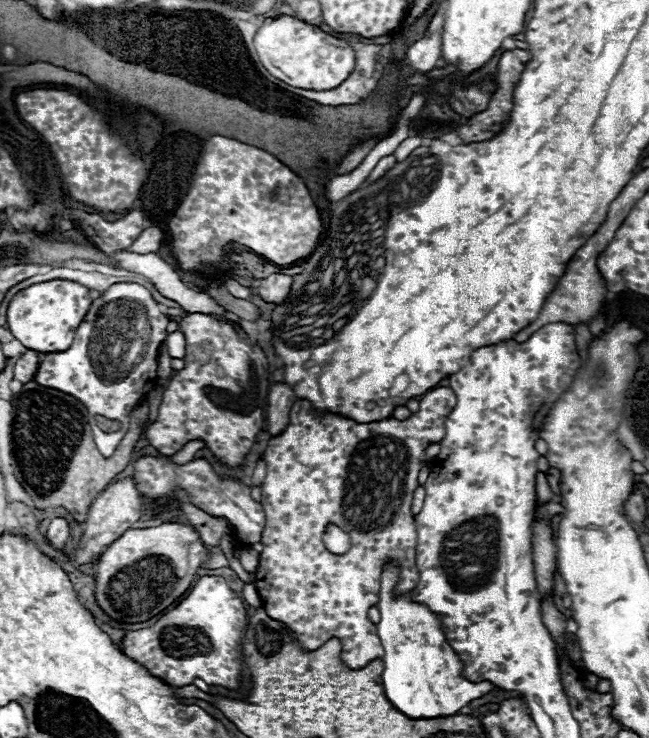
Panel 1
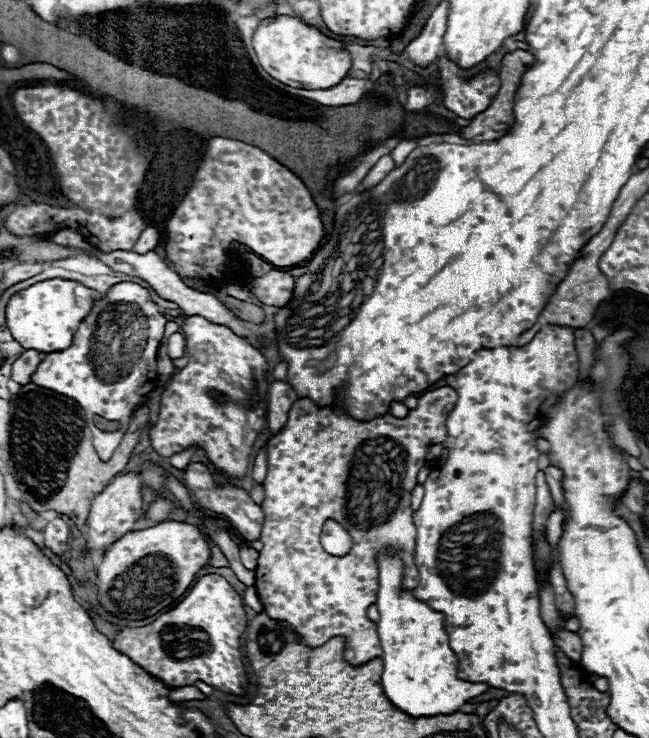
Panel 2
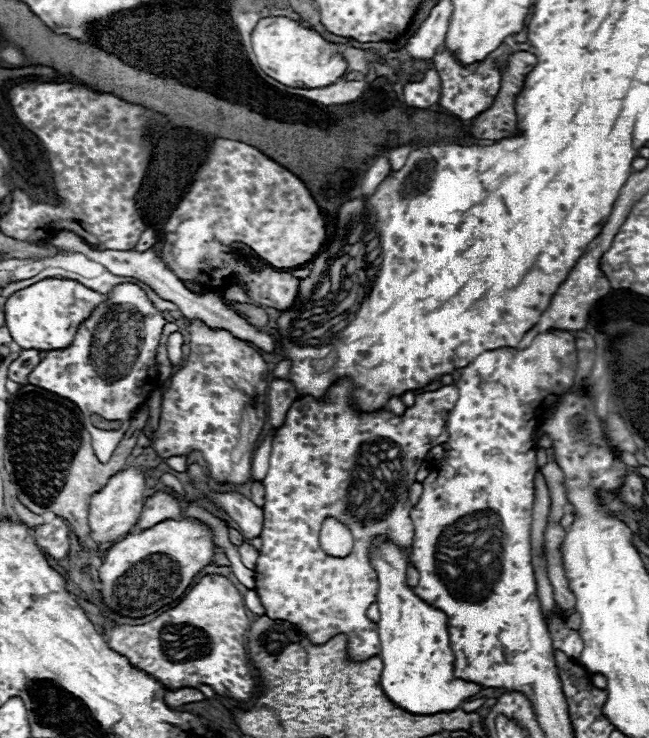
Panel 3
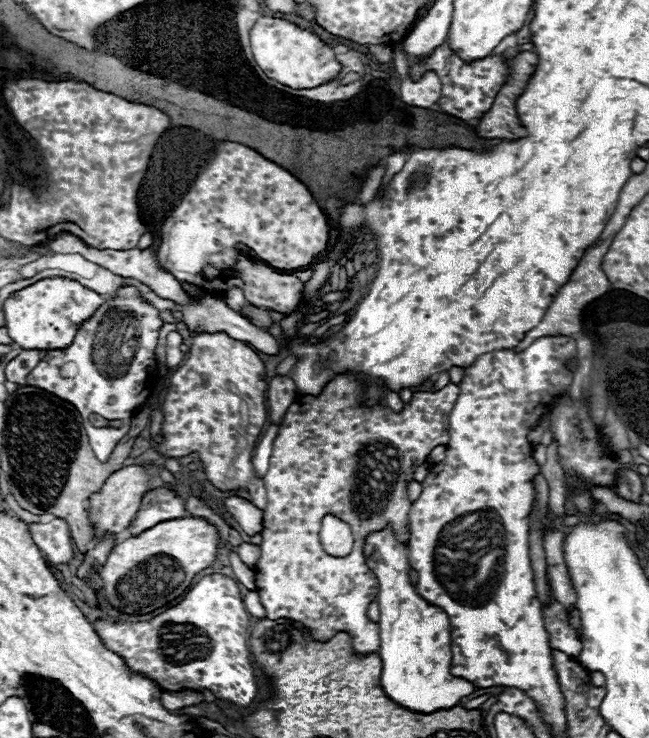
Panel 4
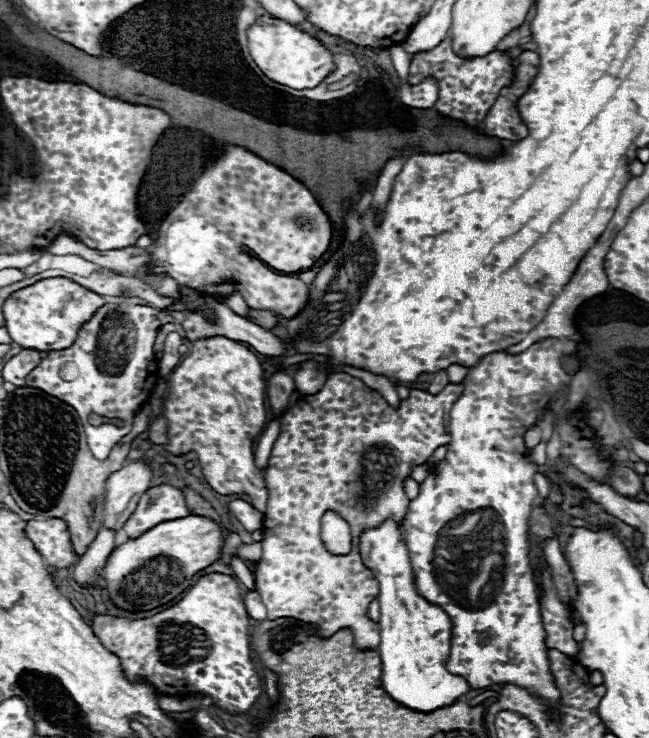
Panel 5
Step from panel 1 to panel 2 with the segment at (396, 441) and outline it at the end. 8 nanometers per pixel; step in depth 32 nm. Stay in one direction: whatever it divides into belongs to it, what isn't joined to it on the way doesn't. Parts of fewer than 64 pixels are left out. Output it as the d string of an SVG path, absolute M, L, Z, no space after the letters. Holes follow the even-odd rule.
M442 386L434 392L420 394L418 406L408 410L406 418L384 414L364 422L344 412L342 400L344 390L340 388L336 390L334 406L318 406L310 398L298 398L288 412L286 426L270 438L268 474L262 482L264 528L260 540L264 548L260 550L256 566L256 592L264 604L264 612L274 620L288 622L308 646L316 648L334 636L344 636L346 662L364 664L382 656L376 624L366 616L368 606L376 602L378 594L378 568L374 556L386 546L396 548L406 566L404 588L418 586L418 570L412 558L416 528L412 522L410 490L418 484L416 474L424 466L428 448L446 440L446 416L454 408L458 394L452 386ZM328 518L340 522L352 534L354 546L346 556L330 556L320 544L320 532Z

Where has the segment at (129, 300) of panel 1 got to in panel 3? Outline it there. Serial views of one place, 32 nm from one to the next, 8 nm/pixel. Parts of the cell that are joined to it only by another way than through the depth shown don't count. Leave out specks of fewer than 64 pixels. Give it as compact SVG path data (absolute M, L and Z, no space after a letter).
M120 284L110 298L80 324L74 342L64 350L46 352L46 358L28 376L30 384L72 400L84 416L98 414L106 420L122 422L122 428L112 430L110 434L102 434L102 430L96 428L90 432L92 448L100 462L110 460L114 448L130 426L132 412L150 394L150 384L158 374L156 346L164 324L166 320L160 316L160 310L136 284Z

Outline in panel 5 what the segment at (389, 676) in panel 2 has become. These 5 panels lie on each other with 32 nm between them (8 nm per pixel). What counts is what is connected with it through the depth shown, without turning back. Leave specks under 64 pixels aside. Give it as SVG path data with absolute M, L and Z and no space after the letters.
M388 518L380 526L364 530L360 534L358 548L362 562L374 572L374 578L380 584L380 592L376 596L380 602L378 652L382 658L384 690L398 704L418 712L432 712L436 708L450 706L470 690L462 676L450 674L444 668L444 660L450 654L452 620L442 608L430 604L418 594L410 552L398 524Z

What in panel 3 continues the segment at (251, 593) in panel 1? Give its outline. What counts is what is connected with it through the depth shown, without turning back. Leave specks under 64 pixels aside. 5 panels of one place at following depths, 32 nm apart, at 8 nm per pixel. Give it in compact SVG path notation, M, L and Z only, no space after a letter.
M248 590L248 592L244 594L244 604L246 604L246 608L248 608L254 616L264 616L264 614L266 614L266 612L264 612L264 606L262 606L258 594L256 594L256 590Z

